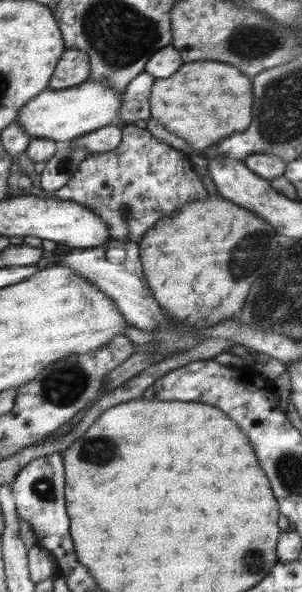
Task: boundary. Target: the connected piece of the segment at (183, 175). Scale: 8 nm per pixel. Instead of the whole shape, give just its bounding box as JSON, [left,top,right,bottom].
[54,124,206,243]

